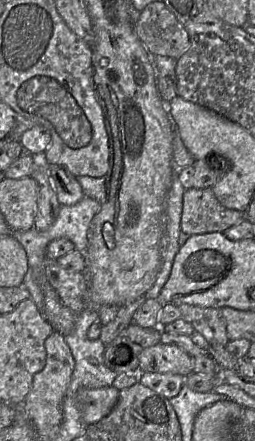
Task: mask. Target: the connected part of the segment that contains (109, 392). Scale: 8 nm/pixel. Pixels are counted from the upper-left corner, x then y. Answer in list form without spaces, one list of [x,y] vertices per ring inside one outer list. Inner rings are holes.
[[[111,386],[81,388],[77,393],[82,417],[86,425],[94,424],[107,416],[119,398],[120,390]]]

